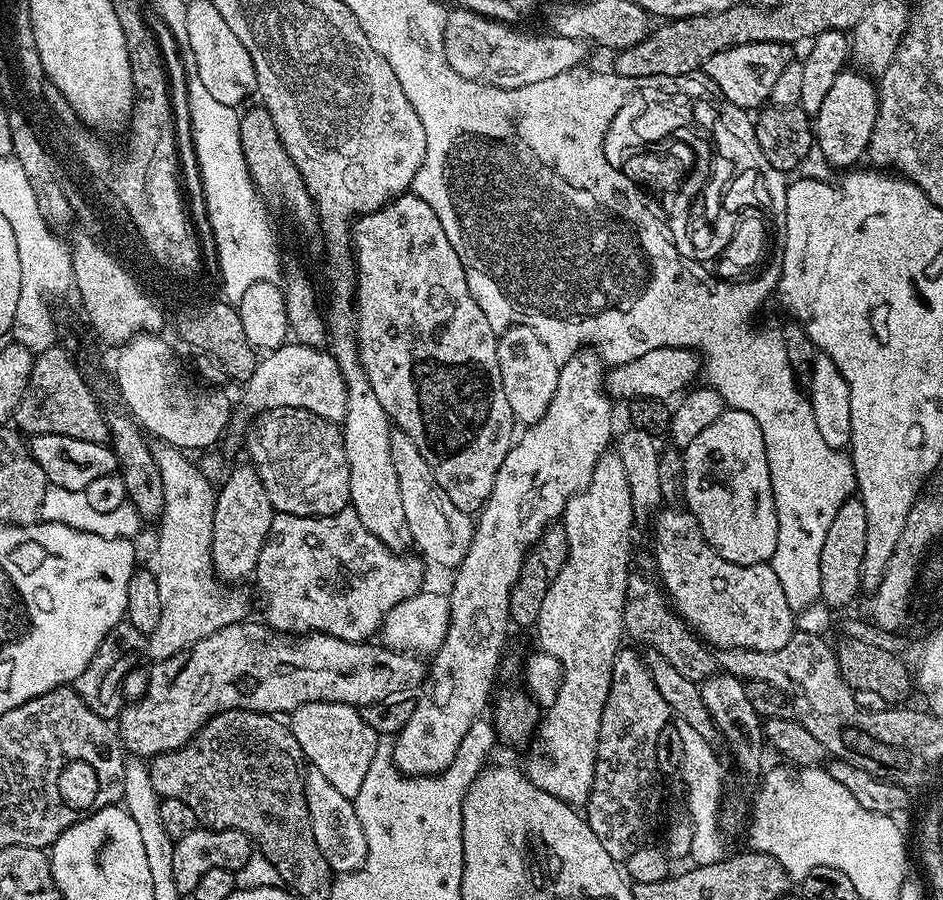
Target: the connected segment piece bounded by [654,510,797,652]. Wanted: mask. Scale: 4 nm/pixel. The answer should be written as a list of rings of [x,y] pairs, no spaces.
[[[664,510],[655,517],[659,583],[681,620],[713,649],[782,650],[797,631],[797,617],[786,602],[771,563],[738,566],[726,562],[706,542],[687,510]]]

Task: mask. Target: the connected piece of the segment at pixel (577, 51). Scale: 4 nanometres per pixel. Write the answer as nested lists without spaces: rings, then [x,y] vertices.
[[[457,7],[444,17],[444,53],[446,62],[462,78],[473,80],[479,84],[489,84],[495,88],[517,88],[518,86],[534,86],[534,82],[546,82],[546,78],[558,78],[558,74],[566,74],[577,69],[587,54],[589,45],[583,40],[562,38],[555,34],[548,36],[527,36],[519,32],[519,27],[499,20],[489,20],[476,12]]]

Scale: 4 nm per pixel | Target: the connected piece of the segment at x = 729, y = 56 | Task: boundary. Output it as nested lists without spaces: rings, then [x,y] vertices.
[[[750,42],[730,50],[718,50],[714,58],[704,63],[703,72],[717,83],[719,95],[736,107],[756,110],[772,99],[774,85],[786,66],[794,63],[793,45],[778,42]]]

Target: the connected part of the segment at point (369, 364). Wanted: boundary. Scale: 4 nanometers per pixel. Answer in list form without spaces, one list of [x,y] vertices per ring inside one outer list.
[[[414,194],[397,196],[388,204],[383,204],[378,210],[370,214],[359,217],[353,223],[350,233],[351,243],[354,245],[354,267],[356,270],[356,294],[354,303],[356,305],[356,331],[354,339],[360,349],[360,359],[364,361],[364,369],[370,378],[370,386],[374,386],[374,394],[378,394],[378,402],[382,402],[382,410],[386,410],[389,421],[399,431],[405,432],[418,446],[422,458],[426,458],[430,470],[434,470],[434,478],[442,490],[446,490],[446,495],[458,510],[469,514],[479,513],[480,509],[490,498],[490,490],[494,490],[494,478],[506,458],[506,454],[514,443],[514,417],[510,410],[510,402],[506,402],[506,390],[502,390],[502,370],[498,366],[498,350],[496,341],[498,334],[486,322],[486,314],[474,302],[470,294],[470,286],[466,286],[466,270],[454,254],[454,246],[450,246],[450,238],[446,238],[446,230],[442,230],[442,222],[438,222],[438,214],[422,202]]]

